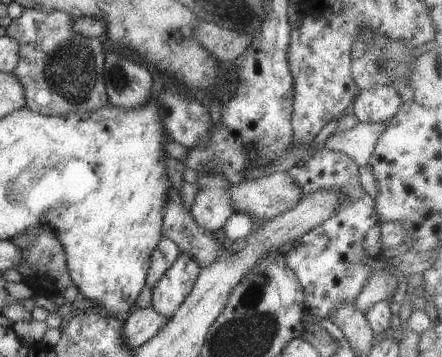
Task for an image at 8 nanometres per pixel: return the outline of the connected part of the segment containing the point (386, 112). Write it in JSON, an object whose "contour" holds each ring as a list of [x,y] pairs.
{"contour":[[[389,84],[360,90],[353,102],[353,114],[363,123],[388,122],[401,106],[401,96]]]}

